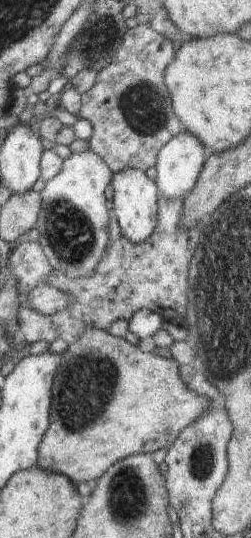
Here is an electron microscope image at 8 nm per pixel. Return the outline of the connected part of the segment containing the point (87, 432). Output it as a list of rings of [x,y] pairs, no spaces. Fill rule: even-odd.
[[[87,329],[75,343],[70,343],[68,349],[61,352],[59,355],[59,365],[57,366],[57,371],[55,371],[55,377],[53,377],[53,385],[51,388],[51,415],[49,427],[39,444],[36,466],[39,469],[43,469],[43,471],[60,473],[75,485],[87,481],[91,483],[95,482],[111,467],[111,465],[124,457],[139,453],[151,454],[158,449],[171,447],[183,429],[189,427],[191,423],[195,423],[199,417],[203,417],[203,413],[207,413],[209,401],[207,401],[203,395],[199,395],[199,393],[195,393],[193,389],[189,389],[187,384],[181,381],[181,377],[179,377],[179,367],[177,367],[175,361],[172,361],[172,358],[167,359],[167,357],[161,357],[161,355],[157,355],[153,352],[142,351],[139,346],[131,344],[125,338],[111,335],[107,330]]]

